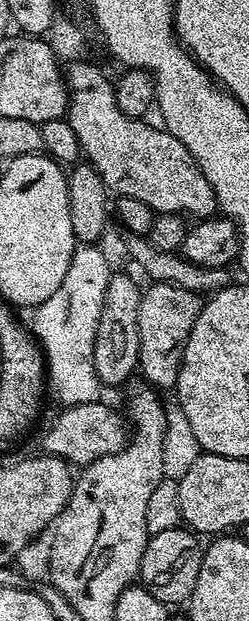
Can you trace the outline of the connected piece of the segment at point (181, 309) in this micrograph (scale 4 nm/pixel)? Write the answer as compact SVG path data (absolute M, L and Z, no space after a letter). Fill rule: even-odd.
M154 283L147 286L142 293L140 301L140 353L138 354L138 367L140 373L146 377L145 382L155 389L162 387L177 388L180 365L184 357L186 342L190 336L192 325L202 311L203 300L195 292L182 291L173 287L171 283Z

